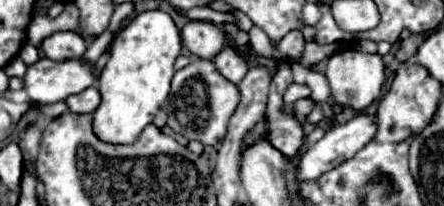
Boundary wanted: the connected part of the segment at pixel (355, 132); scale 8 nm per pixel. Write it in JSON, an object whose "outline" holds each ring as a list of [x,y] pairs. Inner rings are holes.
{"outline":[[[358,115],[354,119],[350,119],[348,123],[344,125],[334,125],[326,131],[326,135],[314,143],[312,147],[308,147],[302,155],[300,155],[300,161],[298,161],[298,173],[296,173],[296,181],[298,183],[304,183],[304,181],[318,181],[324,173],[328,173],[330,169],[338,167],[340,163],[352,159],[370,139],[372,135],[376,133],[376,123],[374,123],[374,117],[372,115]]]}

